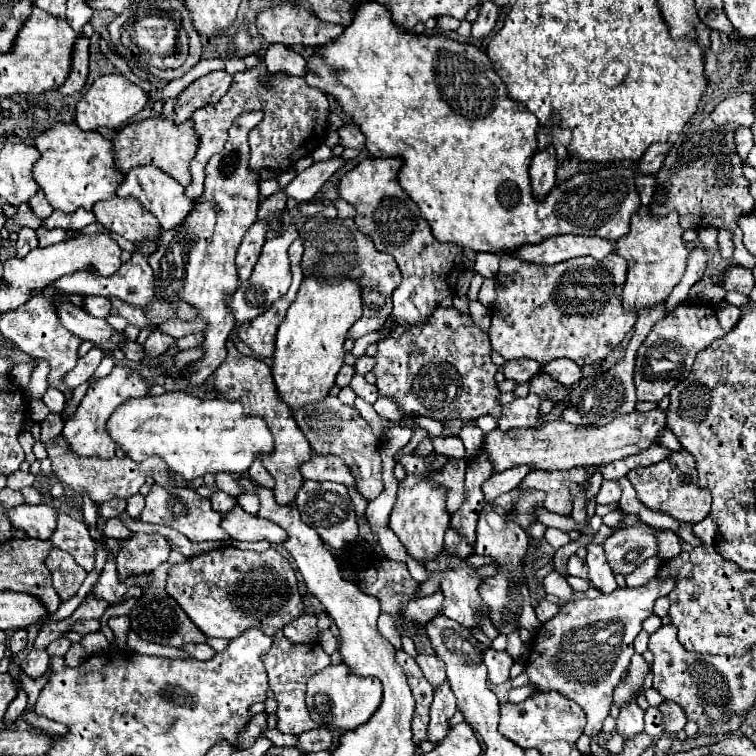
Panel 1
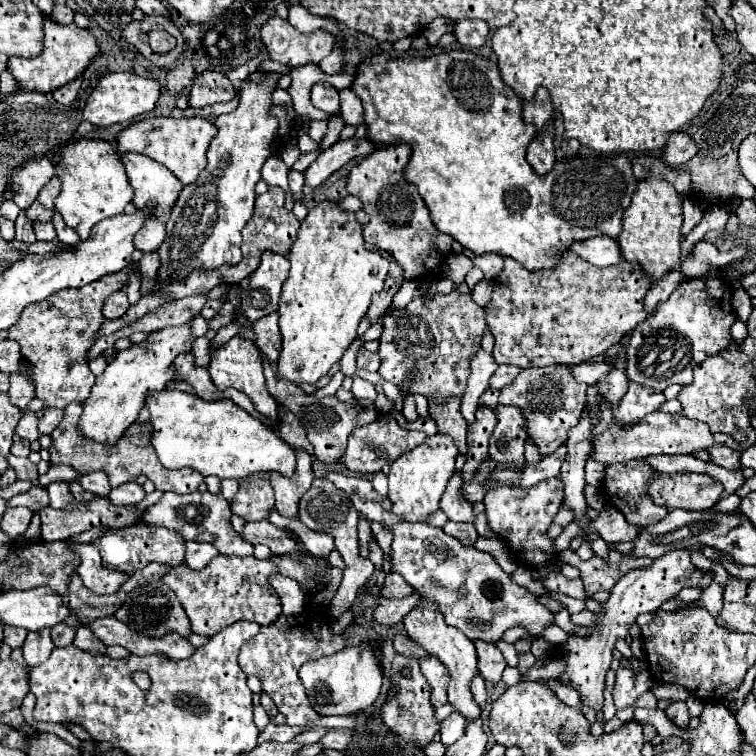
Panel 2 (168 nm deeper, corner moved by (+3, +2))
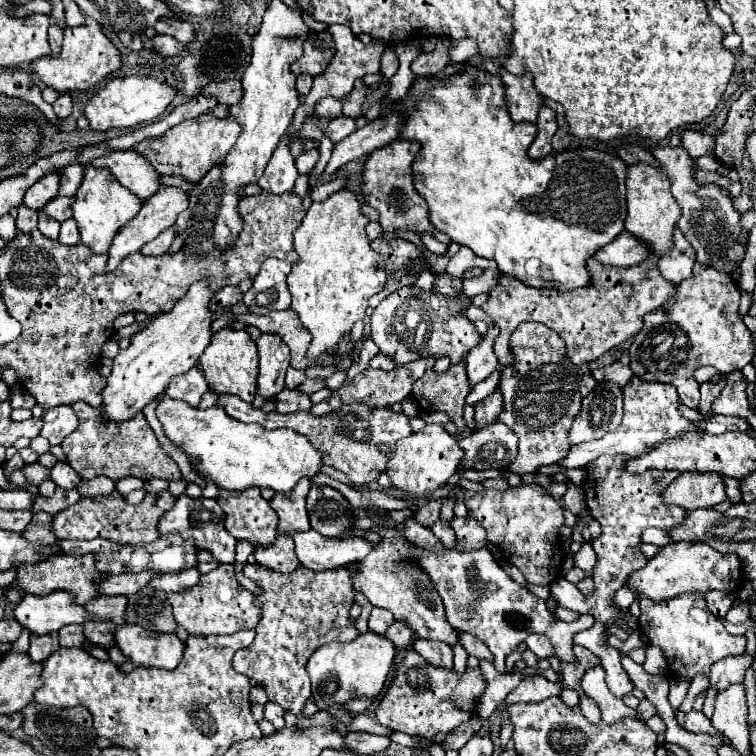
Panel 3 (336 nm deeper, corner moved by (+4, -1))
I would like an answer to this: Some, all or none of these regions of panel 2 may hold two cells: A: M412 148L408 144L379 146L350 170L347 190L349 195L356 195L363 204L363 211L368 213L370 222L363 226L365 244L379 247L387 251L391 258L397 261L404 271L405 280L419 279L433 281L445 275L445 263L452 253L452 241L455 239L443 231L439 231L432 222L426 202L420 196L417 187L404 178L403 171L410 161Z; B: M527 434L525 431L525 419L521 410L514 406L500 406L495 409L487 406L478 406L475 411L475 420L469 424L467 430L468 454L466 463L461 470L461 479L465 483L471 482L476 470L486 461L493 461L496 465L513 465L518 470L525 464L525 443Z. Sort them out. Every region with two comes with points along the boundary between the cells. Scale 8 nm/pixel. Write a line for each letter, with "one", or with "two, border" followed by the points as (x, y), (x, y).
A: one
B: two, border (496, 408), (497, 422), (488, 439), (486, 452), (489, 460)

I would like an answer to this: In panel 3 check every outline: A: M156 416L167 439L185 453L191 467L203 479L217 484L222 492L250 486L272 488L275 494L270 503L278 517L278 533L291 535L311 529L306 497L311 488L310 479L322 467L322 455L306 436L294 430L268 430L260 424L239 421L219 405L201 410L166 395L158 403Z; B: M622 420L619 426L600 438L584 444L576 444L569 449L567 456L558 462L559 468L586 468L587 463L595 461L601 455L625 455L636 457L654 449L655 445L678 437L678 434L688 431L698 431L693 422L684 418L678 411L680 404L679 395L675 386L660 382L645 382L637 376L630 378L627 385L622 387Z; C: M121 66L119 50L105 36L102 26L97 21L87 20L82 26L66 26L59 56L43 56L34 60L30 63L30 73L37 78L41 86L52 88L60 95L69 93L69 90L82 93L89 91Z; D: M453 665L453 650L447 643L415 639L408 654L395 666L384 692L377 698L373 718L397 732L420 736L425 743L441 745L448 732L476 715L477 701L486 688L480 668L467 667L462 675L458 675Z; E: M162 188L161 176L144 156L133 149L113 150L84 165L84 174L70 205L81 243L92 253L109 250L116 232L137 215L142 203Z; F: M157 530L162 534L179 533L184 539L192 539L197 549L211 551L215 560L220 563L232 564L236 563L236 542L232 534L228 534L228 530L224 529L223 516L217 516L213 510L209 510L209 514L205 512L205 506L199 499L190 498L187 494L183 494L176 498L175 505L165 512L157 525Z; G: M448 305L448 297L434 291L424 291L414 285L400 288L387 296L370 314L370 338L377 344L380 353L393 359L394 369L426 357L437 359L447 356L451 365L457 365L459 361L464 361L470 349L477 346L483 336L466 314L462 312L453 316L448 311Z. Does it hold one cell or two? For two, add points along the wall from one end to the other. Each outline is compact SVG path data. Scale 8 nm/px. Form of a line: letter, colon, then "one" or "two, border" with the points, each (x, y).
A: two, border (309, 479), (303, 476), (292, 489), (288, 489), (285, 492), (275, 491)
B: one
C: one
D: two, border (412, 646), (431, 665), (448, 670), (452, 669)
E: two, border (89, 163), (99, 168), (105, 168), (121, 185), (129, 189), (142, 202)
F: one
G: one

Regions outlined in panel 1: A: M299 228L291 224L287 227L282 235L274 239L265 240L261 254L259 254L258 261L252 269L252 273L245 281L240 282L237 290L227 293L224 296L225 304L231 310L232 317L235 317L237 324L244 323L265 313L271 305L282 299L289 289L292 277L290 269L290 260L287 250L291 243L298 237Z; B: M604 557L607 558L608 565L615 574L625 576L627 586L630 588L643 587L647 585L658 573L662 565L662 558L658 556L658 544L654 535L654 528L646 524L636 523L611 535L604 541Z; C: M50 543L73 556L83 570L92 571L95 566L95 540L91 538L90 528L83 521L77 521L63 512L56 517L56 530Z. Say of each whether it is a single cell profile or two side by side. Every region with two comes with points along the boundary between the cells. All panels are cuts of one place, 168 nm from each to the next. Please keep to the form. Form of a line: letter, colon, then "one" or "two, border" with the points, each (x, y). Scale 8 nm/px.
A: one
B: two, border (657, 556), (654, 555), (646, 558), (625, 576)
C: one

